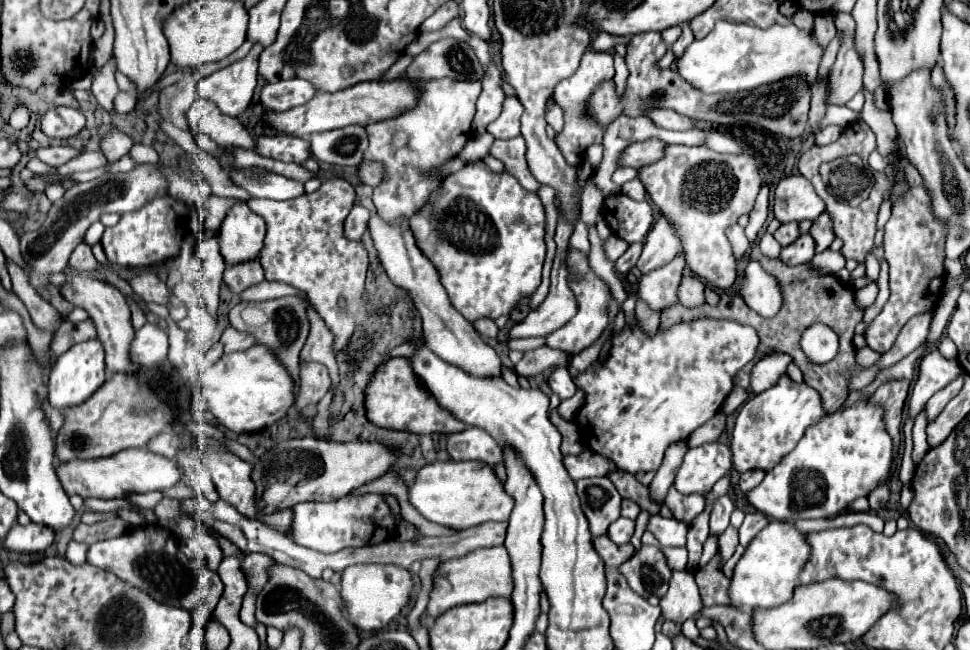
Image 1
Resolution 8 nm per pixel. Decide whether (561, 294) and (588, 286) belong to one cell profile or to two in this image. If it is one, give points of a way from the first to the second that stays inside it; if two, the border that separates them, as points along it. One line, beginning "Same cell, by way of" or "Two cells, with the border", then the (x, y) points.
Two cells, with the border (552, 333), (571, 321), (579, 310), (576, 295), (569, 287), (571, 278), (569, 277), (569, 268), (566, 262), (569, 251)

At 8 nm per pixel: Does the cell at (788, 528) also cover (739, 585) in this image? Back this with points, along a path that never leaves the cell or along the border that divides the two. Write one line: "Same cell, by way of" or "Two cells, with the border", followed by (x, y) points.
Same cell, by way of (746, 585)

